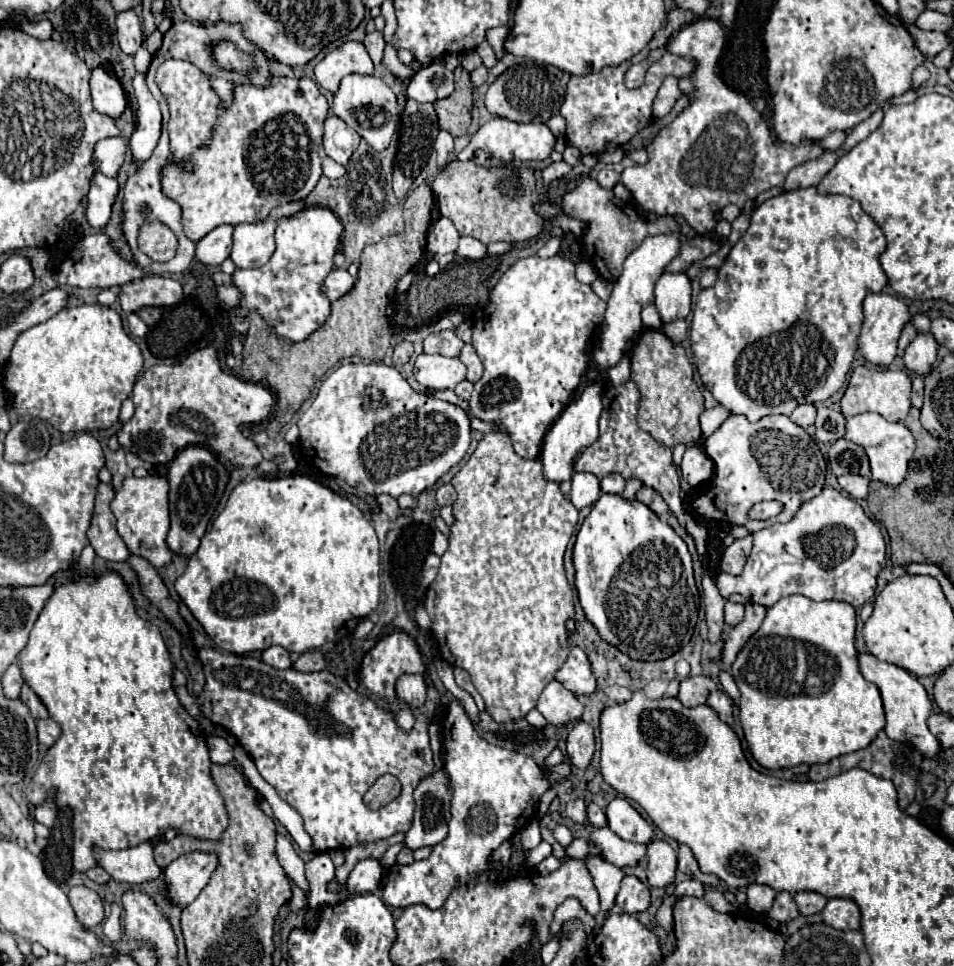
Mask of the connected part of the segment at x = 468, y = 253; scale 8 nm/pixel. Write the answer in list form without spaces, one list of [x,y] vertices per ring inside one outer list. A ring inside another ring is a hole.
[[[460,236],[460,244],[458,244],[458,250],[456,254],[460,258],[468,258],[468,260],[480,260],[486,256],[486,246],[476,240],[476,238],[470,238],[470,236]]]

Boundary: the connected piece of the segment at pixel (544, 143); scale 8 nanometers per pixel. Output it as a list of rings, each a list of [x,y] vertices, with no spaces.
[[[496,116],[492,120],[488,120],[486,124],[482,124],[474,134],[470,144],[458,154],[458,160],[470,160],[474,156],[476,150],[484,150],[490,156],[502,160],[502,162],[510,162],[510,160],[544,160],[550,156],[550,152],[554,150],[554,134],[548,130],[546,124],[520,124],[520,122],[512,122],[508,118]]]

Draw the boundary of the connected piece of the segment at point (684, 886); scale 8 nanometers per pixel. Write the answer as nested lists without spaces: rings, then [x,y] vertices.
[[[684,880],[676,886],[676,892],[674,892],[676,898],[688,898],[688,896],[694,896],[694,898],[702,898],[704,896],[704,886],[698,882],[698,880]]]

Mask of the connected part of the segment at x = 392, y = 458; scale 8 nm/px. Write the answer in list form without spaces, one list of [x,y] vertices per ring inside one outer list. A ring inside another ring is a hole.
[[[370,362],[370,364],[342,364],[338,370],[334,370],[318,388],[318,396],[316,400],[312,402],[312,406],[300,416],[298,420],[298,428],[300,428],[300,446],[312,456],[312,458],[318,458],[318,460],[324,460],[324,468],[330,468],[330,476],[334,478],[342,478],[348,486],[356,486],[360,492],[368,494],[368,496],[380,496],[380,494],[390,494],[392,498],[398,498],[400,494],[420,494],[428,488],[432,488],[440,476],[444,476],[450,468],[454,468],[456,464],[460,464],[460,460],[464,458],[468,446],[470,446],[470,420],[468,416],[464,414],[464,410],[460,406],[454,406],[450,402],[444,402],[444,400],[438,400],[438,398],[432,398],[432,396],[424,396],[424,394],[418,394],[416,390],[410,388],[410,384],[400,376],[400,372],[396,368],[388,368],[384,364],[376,364],[376,362]],[[366,386],[376,386],[380,390],[384,390],[384,396],[388,396],[388,406],[384,408],[378,408],[376,412],[364,412],[360,408],[362,404],[362,392]]]

